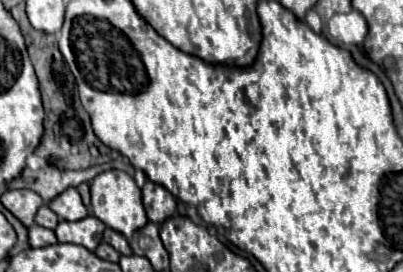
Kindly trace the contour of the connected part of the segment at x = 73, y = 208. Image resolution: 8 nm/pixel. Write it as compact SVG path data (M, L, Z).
M67 188L47 204L63 220L79 220L87 216L87 208L81 202L77 188Z

